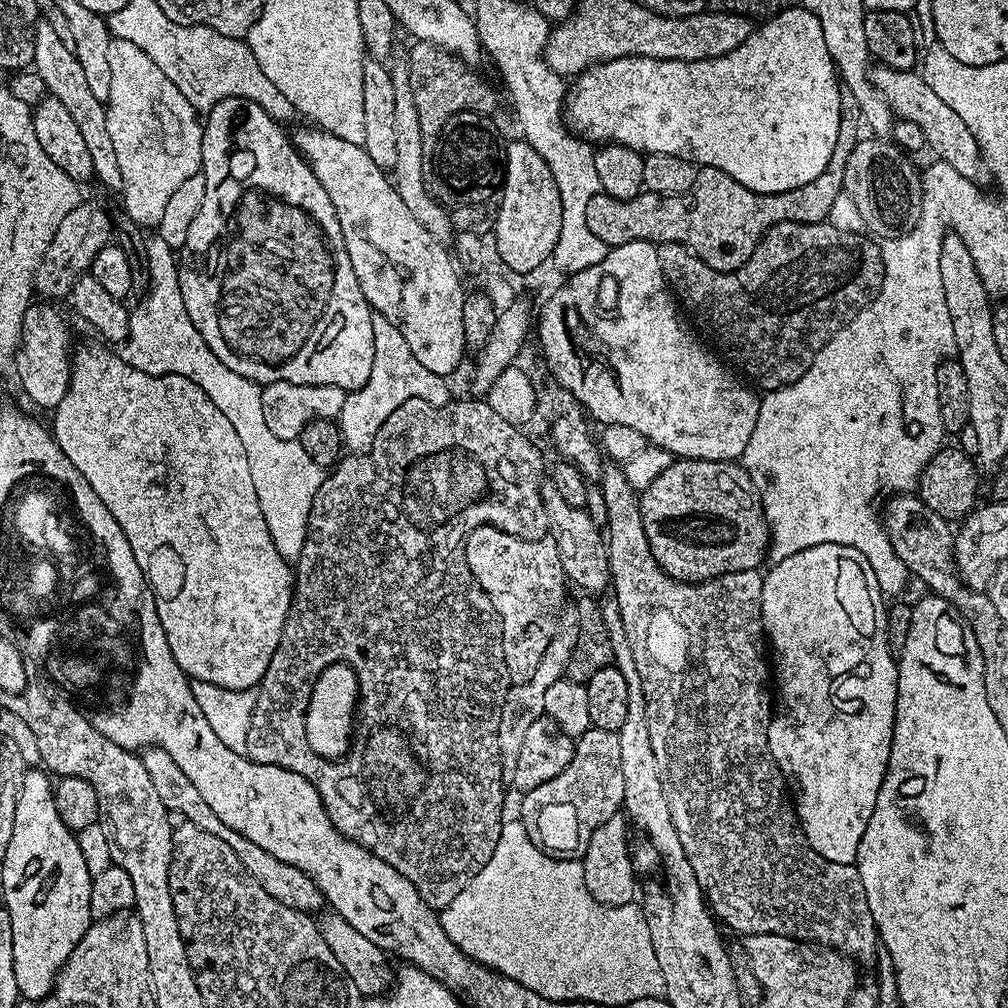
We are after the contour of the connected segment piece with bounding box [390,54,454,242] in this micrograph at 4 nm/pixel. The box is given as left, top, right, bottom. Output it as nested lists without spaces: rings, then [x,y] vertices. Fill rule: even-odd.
[[[393,55],[390,67],[394,78],[394,134],[397,136],[396,159],[394,166],[390,169],[390,179],[396,185],[402,202],[406,202],[410,214],[414,214],[414,218],[418,218],[418,222],[422,222],[422,226],[426,226],[426,230],[430,230],[430,234],[435,240],[451,241],[454,236],[452,217],[449,209],[436,199],[433,189],[430,187],[429,177],[426,175],[426,164],[424,168],[426,145],[422,138],[422,126],[418,122],[418,106],[414,106],[407,55]],[[424,172],[426,177],[424,177]]]

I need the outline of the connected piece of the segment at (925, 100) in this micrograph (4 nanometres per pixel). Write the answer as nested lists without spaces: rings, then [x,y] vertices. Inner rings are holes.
[[[876,66],[870,72],[872,85],[886,98],[886,102],[892,107],[893,117],[915,122],[922,126],[922,134],[926,134],[928,139],[927,147],[931,148],[948,148],[947,155],[951,163],[956,165],[956,169],[963,176],[973,178],[979,177],[980,171],[985,171],[986,160],[980,150],[980,143],[970,134],[970,126],[942,102],[940,93],[930,90],[926,86],[923,75],[919,71],[913,70],[903,72],[901,68],[889,68],[887,66]],[[952,155],[952,156],[951,156]],[[984,159],[984,160],[983,160]]]

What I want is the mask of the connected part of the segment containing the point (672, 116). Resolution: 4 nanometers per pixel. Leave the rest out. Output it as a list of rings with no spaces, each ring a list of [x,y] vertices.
[[[789,6],[777,16],[767,17],[764,24],[757,27],[730,54],[711,56],[705,60],[659,60],[645,56],[623,56],[613,60],[603,60],[601,64],[591,64],[571,81],[564,98],[564,120],[575,135],[588,142],[611,142],[630,146],[630,150],[641,154],[661,152],[674,154],[678,158],[690,161],[697,166],[707,166],[722,170],[734,182],[742,182],[755,192],[769,196],[775,192],[794,190],[798,186],[806,186],[806,182],[814,182],[822,170],[826,170],[826,162],[830,162],[830,154],[834,154],[834,142],[838,142],[838,122],[840,121],[840,90],[836,64],[830,58],[830,50],[826,50],[826,37],[822,35],[822,22],[810,10],[803,6]]]

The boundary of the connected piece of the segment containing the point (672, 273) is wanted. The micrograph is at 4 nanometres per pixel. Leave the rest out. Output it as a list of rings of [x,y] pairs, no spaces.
[[[778,222],[773,228],[769,228],[768,231],[764,233],[764,236],[754,250],[754,254],[750,254],[748,261],[746,261],[741,268],[733,272],[719,272],[710,266],[706,266],[706,262],[699,260],[690,249],[681,244],[657,244],[656,253],[662,262],[664,279],[668,281],[671,291],[674,293],[675,299],[682,305],[683,311],[687,313],[689,317],[692,315],[693,318],[700,323],[701,329],[699,328],[699,331],[701,333],[709,332],[709,334],[712,335],[713,341],[711,340],[711,343],[715,345],[733,365],[736,363],[737,366],[749,376],[747,379],[751,381],[753,385],[761,384],[761,389],[764,390],[786,388],[798,378],[802,378],[802,374],[806,374],[806,370],[812,365],[814,358],[822,350],[822,346],[826,346],[826,342],[830,342],[830,338],[834,338],[834,334],[838,334],[838,330],[842,330],[842,326],[846,326],[850,323],[867,304],[874,302],[874,298],[879,294],[880,287],[884,281],[884,263],[882,262],[882,254],[880,253],[880,244],[877,243],[875,239],[869,238],[867,235],[859,232],[834,230],[834,226],[830,226],[827,222],[823,224]]]

